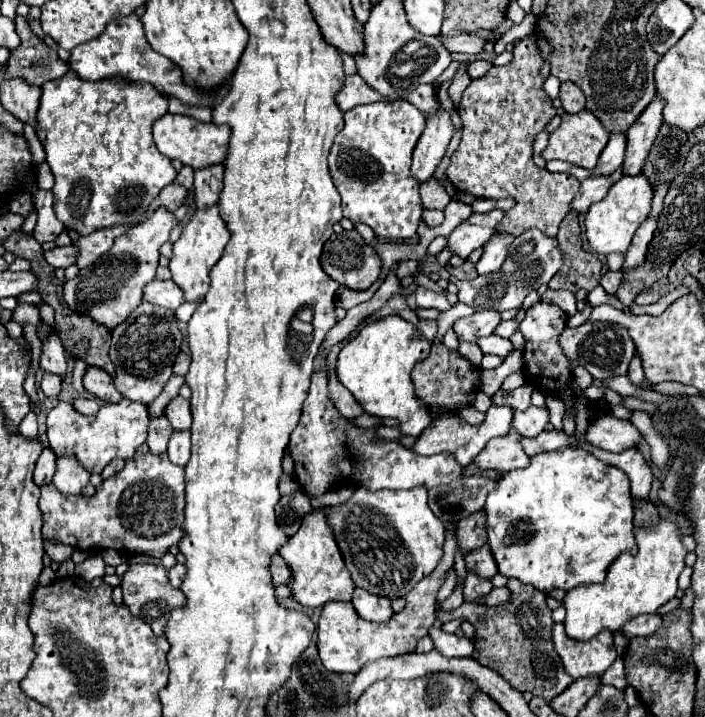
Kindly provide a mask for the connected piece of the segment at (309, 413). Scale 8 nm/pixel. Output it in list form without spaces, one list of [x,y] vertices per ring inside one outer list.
[[[324,359],[324,365],[312,373],[300,423],[290,437],[290,455],[294,459],[296,479],[308,495],[320,497],[338,481],[352,481],[356,487],[380,491],[412,489],[420,485],[432,489],[462,479],[464,467],[460,467],[452,455],[416,455],[416,451],[410,451],[400,441],[380,439],[374,429],[360,429],[350,419],[344,419],[330,399],[328,377],[328,363]]]

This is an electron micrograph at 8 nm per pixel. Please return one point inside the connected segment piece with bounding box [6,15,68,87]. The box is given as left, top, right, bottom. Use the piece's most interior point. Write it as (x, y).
(33, 61)

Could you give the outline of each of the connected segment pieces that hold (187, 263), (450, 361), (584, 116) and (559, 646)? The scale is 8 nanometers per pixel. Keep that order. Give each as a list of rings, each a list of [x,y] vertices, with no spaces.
[[[220,205],[210,207],[208,211],[196,209],[190,223],[184,227],[180,239],[174,243],[174,255],[170,259],[170,271],[172,271],[172,281],[184,289],[186,301],[198,301],[204,299],[210,279],[208,271],[210,267],[222,257],[222,251],[230,239],[230,233],[226,229],[224,219],[220,217]]]
[[[432,345],[430,355],[414,367],[412,381],[416,385],[416,395],[422,401],[426,401],[432,407],[432,411],[436,413],[448,411],[450,415],[452,411],[462,409],[474,401],[478,381],[480,381],[480,371],[476,371],[476,367],[470,365],[458,351],[448,351],[444,345],[440,347]]]
[[[580,111],[576,115],[562,115],[560,127],[550,133],[548,147],[542,151],[546,161],[562,159],[578,167],[592,169],[598,163],[602,149],[608,143],[608,131],[600,127],[600,119],[596,119],[590,111]]]
[[[554,623],[552,639],[558,655],[562,657],[564,669],[572,679],[600,677],[616,659],[610,631],[602,631],[590,641],[574,641],[564,633],[562,623]]]

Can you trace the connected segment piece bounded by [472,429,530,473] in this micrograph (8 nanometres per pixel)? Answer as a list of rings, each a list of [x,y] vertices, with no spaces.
[[[512,429],[510,435],[488,441],[484,451],[480,451],[480,455],[476,455],[476,459],[472,463],[476,463],[476,467],[480,467],[480,469],[494,469],[500,473],[528,467],[530,457],[522,451],[518,437],[520,435]]]

